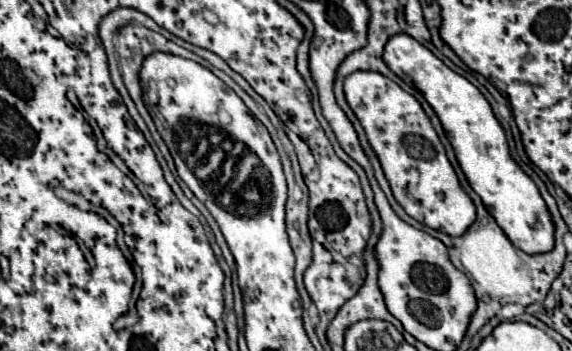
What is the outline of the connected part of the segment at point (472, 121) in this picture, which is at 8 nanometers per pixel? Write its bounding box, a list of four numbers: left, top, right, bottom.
[384,33,554,253]

